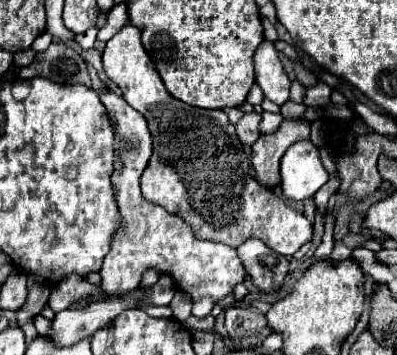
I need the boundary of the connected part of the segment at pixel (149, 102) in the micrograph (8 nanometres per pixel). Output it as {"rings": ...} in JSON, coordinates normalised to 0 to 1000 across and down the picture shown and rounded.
{"rings":[[[320,65],[295,99],[270,115],[270,132],[259,144],[259,189],[270,217],[305,251],[310,279],[370,335],[385,386],[385,437],[355,499],[355,538],[370,566],[451,606],[471,634],[481,634],[491,668],[567,685],[577,696],[602,696],[622,673],[652,673],[688,707],[718,724],[738,724],[758,690],[783,679],[788,634],[773,623],[773,611],[723,583],[683,532],[652,521],[637,504],[627,442],[617,437],[592,358],[577,346],[572,324],[562,313],[496,307],[431,273],[355,127],[355,87],[345,76]]]}

